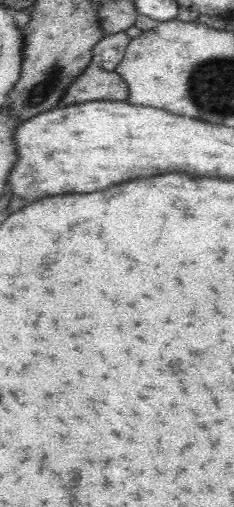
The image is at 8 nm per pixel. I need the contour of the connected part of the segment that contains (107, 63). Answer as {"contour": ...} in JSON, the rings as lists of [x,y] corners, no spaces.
{"contour":[[[124,31],[112,35],[105,35],[92,48],[90,65],[97,65],[106,71],[115,71],[126,53],[130,40]]]}

